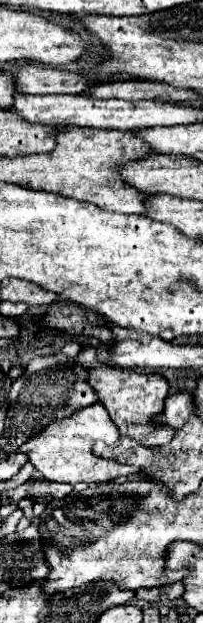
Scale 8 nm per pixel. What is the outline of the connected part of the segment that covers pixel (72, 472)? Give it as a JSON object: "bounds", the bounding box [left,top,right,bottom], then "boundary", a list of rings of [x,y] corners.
{"bounds":[18,403,142,485],"boundary":[[[96,403],[92,407],[84,407],[76,415],[46,427],[42,433],[38,433],[30,441],[26,441],[18,451],[28,455],[30,463],[44,475],[44,479],[60,481],[60,483],[72,483],[72,485],[78,481],[84,481],[84,483],[112,481],[116,477],[138,474],[142,471],[135,466],[94,455],[92,445],[98,439],[112,441],[112,443],[116,443],[120,439],[118,427],[108,417],[106,407],[100,403]]]}

